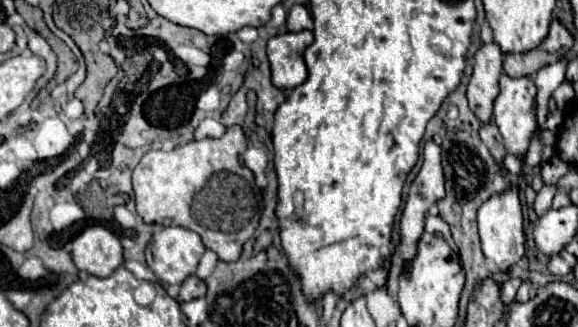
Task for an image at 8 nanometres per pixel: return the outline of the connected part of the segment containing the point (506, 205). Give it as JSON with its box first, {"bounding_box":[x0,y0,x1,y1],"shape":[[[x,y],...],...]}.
{"bounding_box":[479,184,525,270],"shape":[[[507,184],[507,188],[501,194],[491,196],[481,208],[479,208],[479,236],[483,254],[491,258],[499,270],[509,270],[511,264],[519,262],[525,254],[525,234],[523,234],[523,208],[519,200],[519,190],[513,184]]]}

